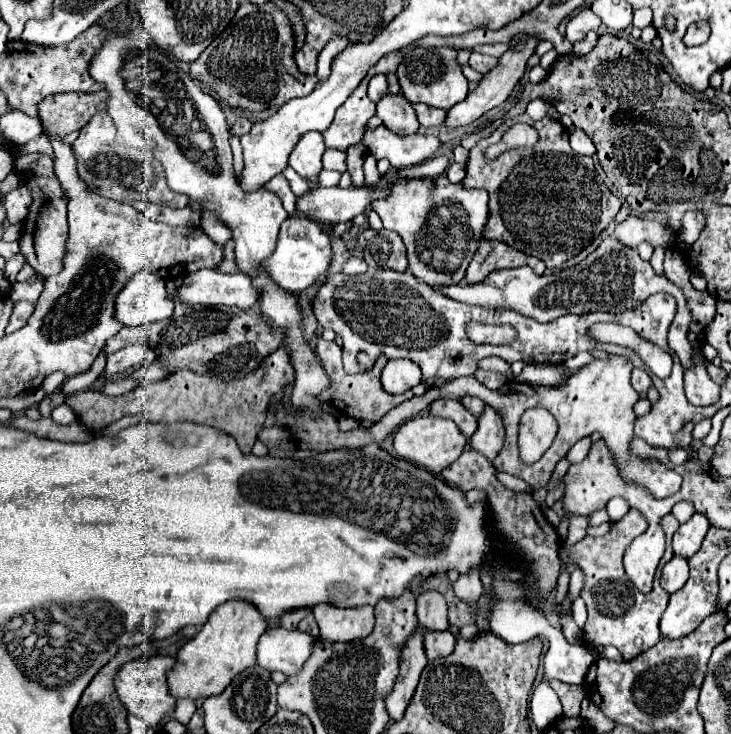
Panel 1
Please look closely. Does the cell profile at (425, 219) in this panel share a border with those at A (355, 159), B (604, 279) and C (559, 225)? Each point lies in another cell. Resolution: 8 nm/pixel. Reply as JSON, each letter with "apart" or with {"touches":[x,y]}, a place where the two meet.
{"A":"apart","B":{"touches":[451,283]},"C":{"touches":[487,204]}}

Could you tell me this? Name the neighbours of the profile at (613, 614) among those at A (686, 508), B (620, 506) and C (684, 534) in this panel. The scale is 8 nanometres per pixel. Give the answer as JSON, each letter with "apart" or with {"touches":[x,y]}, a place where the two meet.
{"A":{"touches":[675,517]},"B":{"touches":[623,517]},"C":{"touches":[671,540]}}

